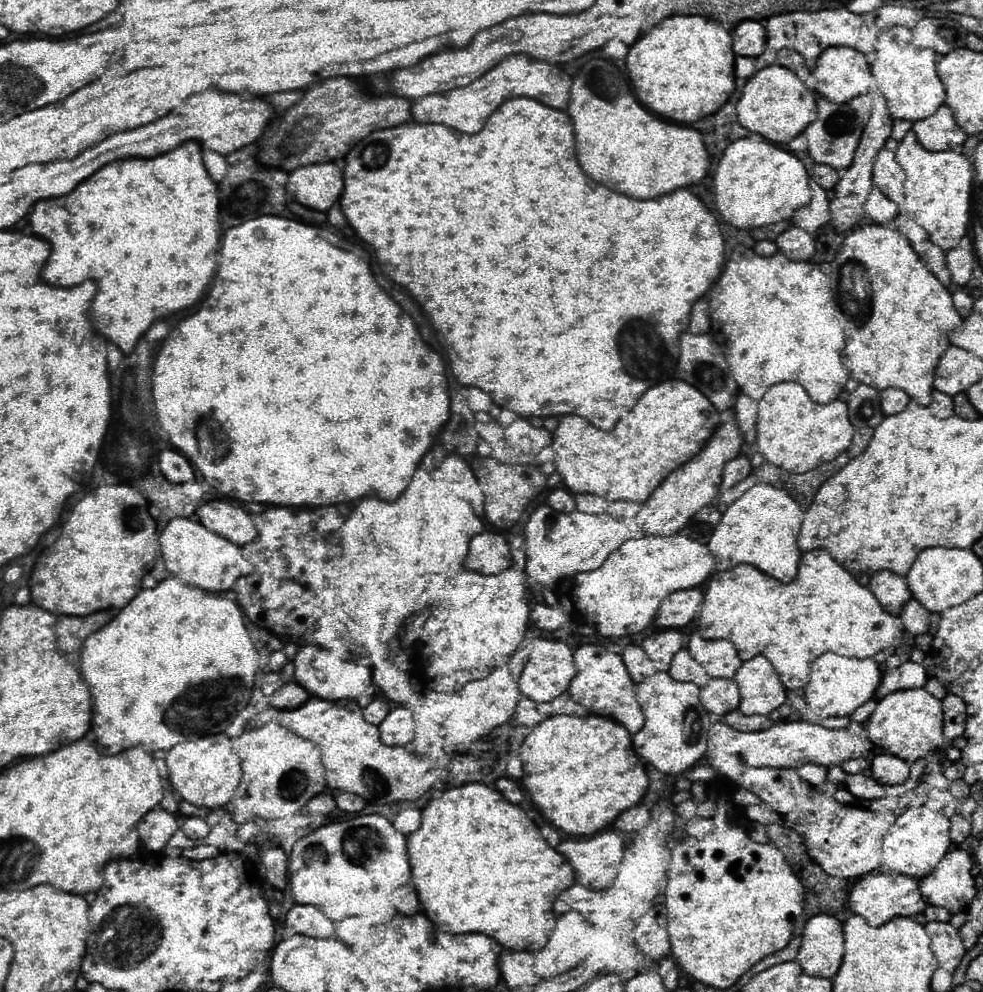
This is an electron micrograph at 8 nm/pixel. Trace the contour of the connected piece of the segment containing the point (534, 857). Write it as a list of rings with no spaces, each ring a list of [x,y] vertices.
[[[467,783],[461,787],[451,787],[443,793],[441,799],[431,801],[425,809],[423,809],[423,823],[421,827],[411,833],[407,837],[407,853],[409,853],[409,863],[413,869],[413,883],[417,887],[419,899],[423,903],[423,909],[427,913],[427,917],[443,931],[449,933],[483,933],[491,939],[495,939],[501,947],[505,949],[515,949],[515,951],[539,951],[543,949],[543,945],[547,945],[553,929],[555,929],[555,921],[557,921],[557,913],[553,909],[555,905],[555,897],[573,885],[575,881],[575,873],[571,869],[571,863],[565,861],[563,855],[559,855],[553,847],[549,847],[549,843],[541,837],[539,827],[528,817],[527,813],[519,806],[509,803],[503,799],[503,795],[483,783]]]

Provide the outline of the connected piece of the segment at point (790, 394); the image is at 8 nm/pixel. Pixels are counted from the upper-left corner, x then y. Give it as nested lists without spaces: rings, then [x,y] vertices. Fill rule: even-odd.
[[[797,381],[775,383],[759,401],[759,437],[757,449],[767,461],[793,473],[815,469],[817,465],[835,459],[853,439],[853,425],[849,423],[847,403],[831,401],[819,405],[811,401],[807,391]]]

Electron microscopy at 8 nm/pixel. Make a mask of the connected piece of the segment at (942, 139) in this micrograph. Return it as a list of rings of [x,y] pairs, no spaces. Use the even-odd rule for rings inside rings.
[[[941,105],[935,115],[915,121],[913,131],[917,135],[919,145],[929,151],[945,151],[955,145],[961,145],[965,139],[965,133],[957,127],[947,105]]]

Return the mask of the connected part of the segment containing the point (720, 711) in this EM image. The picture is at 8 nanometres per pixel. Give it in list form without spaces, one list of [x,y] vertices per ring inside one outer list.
[[[711,679],[709,685],[701,691],[701,701],[711,713],[721,717],[727,711],[739,707],[739,687],[733,679]]]

